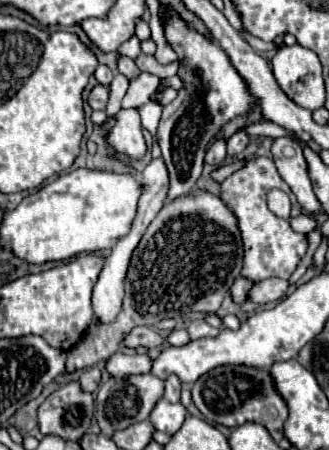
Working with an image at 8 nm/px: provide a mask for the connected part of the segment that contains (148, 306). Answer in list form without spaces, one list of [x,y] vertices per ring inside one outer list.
[[[199,190],[191,196],[165,204],[161,208],[161,212],[149,224],[147,232],[143,234],[139,246],[135,248],[135,252],[131,256],[127,278],[125,278],[125,298],[123,298],[121,312],[109,324],[101,324],[97,318],[91,320],[91,324],[87,326],[81,340],[71,350],[67,350],[65,372],[73,374],[75,370],[83,370],[87,366],[95,366],[95,364],[107,360],[121,348],[123,336],[129,330],[133,330],[135,326],[155,326],[155,320],[165,320],[165,318],[177,320],[177,318],[189,316],[189,314],[215,312],[221,306],[223,296],[233,286],[235,278],[241,274],[241,268],[243,268],[241,232],[239,232],[235,214],[223,204],[221,198],[217,198],[205,190]]]

